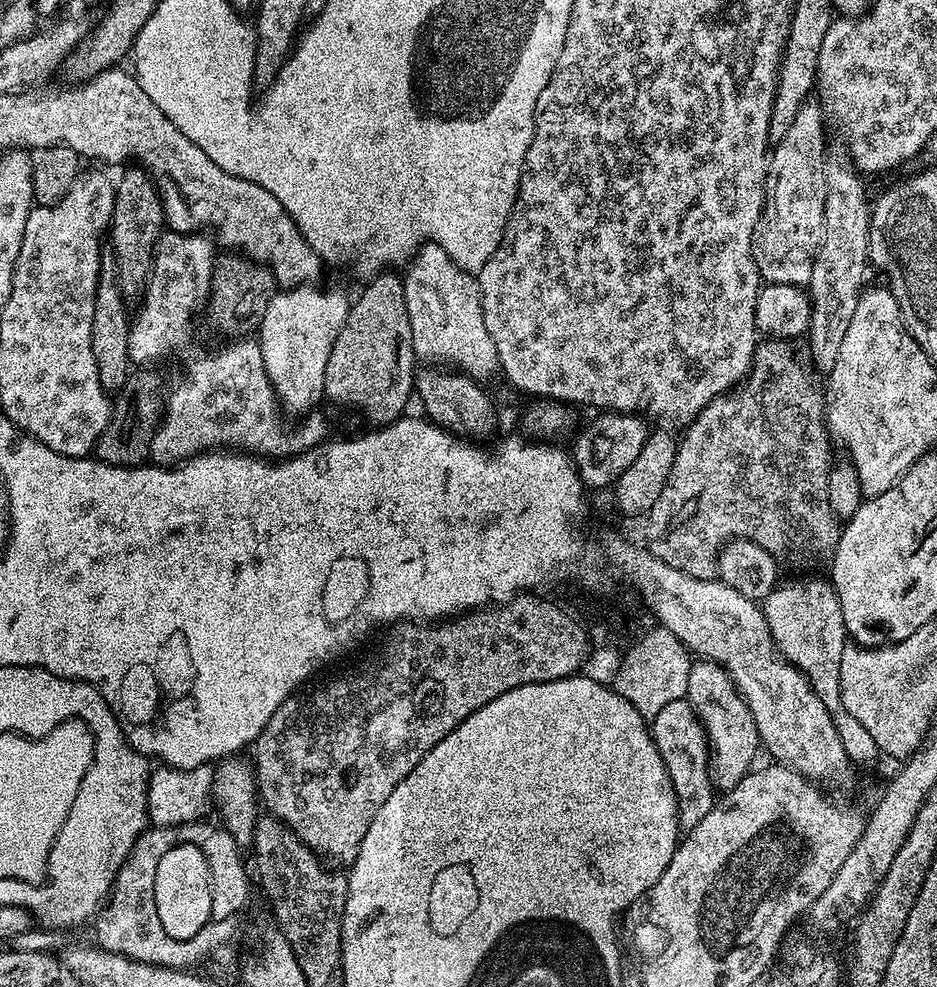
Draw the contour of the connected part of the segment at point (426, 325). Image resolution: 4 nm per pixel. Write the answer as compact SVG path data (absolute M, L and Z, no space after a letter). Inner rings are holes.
M425 242L407 265L408 273L403 273L406 294L406 314L410 314L410 334L417 357L432 366L447 366L462 372L477 382L485 382L500 367L500 359L494 350L494 338L486 330L486 318L482 318L482 298L480 281L473 273L460 268L437 244Z

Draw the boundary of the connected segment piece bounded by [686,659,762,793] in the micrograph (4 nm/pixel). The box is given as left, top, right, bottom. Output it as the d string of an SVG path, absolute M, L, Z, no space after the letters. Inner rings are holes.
M697 659L689 672L689 688L687 697L700 719L700 725L708 736L710 753L710 771L713 789L721 793L729 792L753 767L752 759L756 751L761 751L758 726L754 726L754 718L750 714L750 706L742 698L742 694L734 686L730 674L720 664L712 660Z

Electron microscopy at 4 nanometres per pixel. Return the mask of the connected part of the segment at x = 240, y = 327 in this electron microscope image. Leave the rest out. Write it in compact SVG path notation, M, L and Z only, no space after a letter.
M224 254L215 261L212 270L212 287L206 301L206 308L212 315L212 324L224 338L244 338L255 333L262 322L262 314L266 314L266 306L271 302L278 285L272 277L272 271L265 264L258 264L243 254Z

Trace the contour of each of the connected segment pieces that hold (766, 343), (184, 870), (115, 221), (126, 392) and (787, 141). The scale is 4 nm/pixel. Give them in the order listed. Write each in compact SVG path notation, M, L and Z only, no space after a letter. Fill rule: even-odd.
M761 339L756 346L756 353L752 359L752 368L748 375L736 385L730 392L714 398L710 406L706 406L696 417L687 425L684 437L679 437L676 445L676 457L674 466L670 466L670 474L666 478L666 484L662 486L664 496L658 494L660 504L654 502L656 510L649 510L646 520L652 525L648 528L647 547L651 548L655 556L662 562L673 564L675 568L680 568L686 574L694 578L703 580L717 579L716 557L722 547L721 542L729 540L749 540L762 550L766 550L777 562L784 560L788 564L816 564L819 560L827 561L836 550L836 543L840 541L841 521L830 508L829 491L827 490L828 471L830 469L830 459L828 460L828 444L830 437L828 427L824 423L824 384L818 375L816 366L811 355L802 347L795 348L797 345L791 340L770 340ZM708 528L716 528L716 536L720 541L716 541L716 536Z
M190 842L176 845L160 858L154 882L155 914L164 932L180 940L193 940L211 921L211 883L206 858L199 846Z
M128 166L123 169L120 181L115 181L116 197L112 211L110 251L116 260L116 280L125 297L139 297L144 291L148 279L148 270L152 265L152 250L166 228L164 208L152 177L139 166Z
M133 375L120 389L112 405L112 416L106 430L96 439L95 459L119 468L135 468L149 459L150 442L162 415L162 392L148 376Z
M804 103L798 110L790 130L786 130L784 137L775 141L771 149L768 176L764 180L764 209L760 215L760 225L756 228L752 239L752 253L760 271L761 281L770 284L804 286L807 285L811 276L814 258L823 240L823 218L826 205L826 174L823 173L826 157L824 116L826 118L825 109L819 103Z

